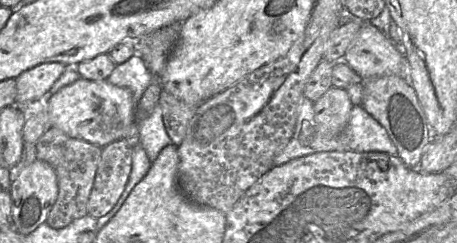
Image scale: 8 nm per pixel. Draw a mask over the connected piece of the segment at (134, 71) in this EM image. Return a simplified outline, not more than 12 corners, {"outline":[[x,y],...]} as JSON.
{"outline":[[136,53],[107,80],[129,89],[137,110],[153,78]]}

